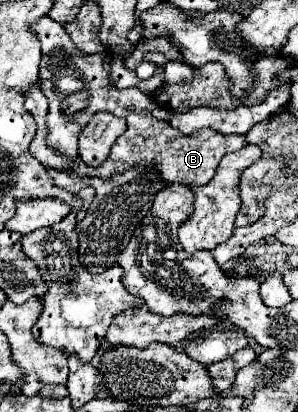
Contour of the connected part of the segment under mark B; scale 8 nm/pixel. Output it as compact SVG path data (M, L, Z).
M34 85L26 93L24 107L38 123L38 131L36 131L36 137L34 137L32 145L30 145L30 153L50 169L60 169L60 171L70 171L72 169L82 177L110 179L110 175L134 169L136 165L142 165L142 167L154 165L154 169L162 175L162 181L166 181L166 183L180 183L180 185L196 185L196 187L200 187L200 185L206 185L214 177L214 171L216 171L220 159L226 153L238 151L244 145L248 145L244 135L218 135L216 131L196 131L194 135L182 135L178 129L174 129L172 125L168 125L164 121L154 119L152 115L140 115L140 113L132 111L126 117L128 129L120 137L120 143L114 143L114 147L112 147L108 159L104 161L104 165L94 169L94 167L82 163L80 157L66 159L66 155L60 155L60 151L54 151L52 147L48 147L48 143L46 143L46 135L48 135L48 125L46 125L48 99L40 91L40 85Z

